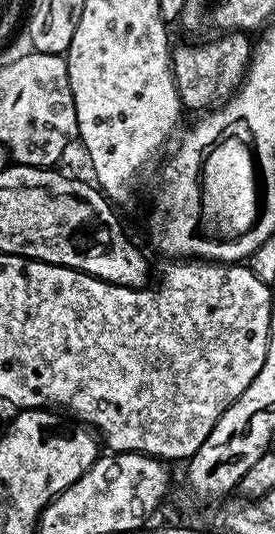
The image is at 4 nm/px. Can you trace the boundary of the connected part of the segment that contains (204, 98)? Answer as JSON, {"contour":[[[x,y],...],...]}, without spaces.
{"contour":[[[235,31],[232,37],[219,37],[204,45],[174,46],[171,55],[171,70],[175,76],[175,86],[184,110],[211,111],[223,104],[243,80],[247,64],[251,62],[253,41],[246,32]]]}

